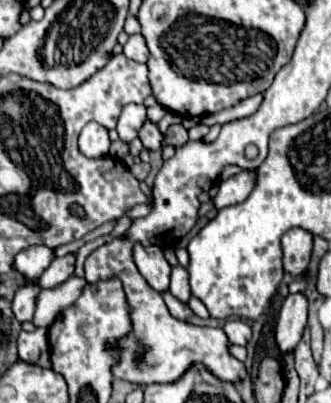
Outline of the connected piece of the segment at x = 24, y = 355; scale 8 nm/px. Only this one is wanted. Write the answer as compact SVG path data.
M36 328L34 332L20 332L18 334L18 356L20 360L34 364L40 356L40 352L48 350L48 338L44 328Z

